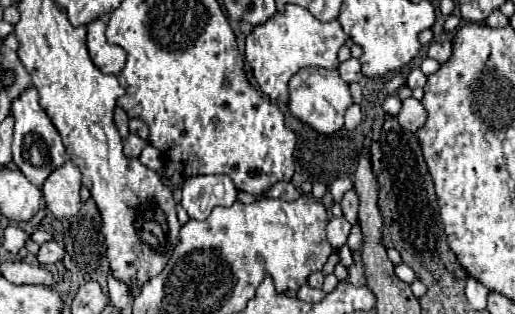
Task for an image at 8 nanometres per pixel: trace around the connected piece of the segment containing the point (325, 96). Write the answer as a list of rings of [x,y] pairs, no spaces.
[[[305,67],[297,71],[289,81],[289,109],[303,123],[311,125],[319,133],[333,133],[343,127],[343,113],[351,105],[349,85],[341,81],[337,71],[321,69],[321,67]]]

